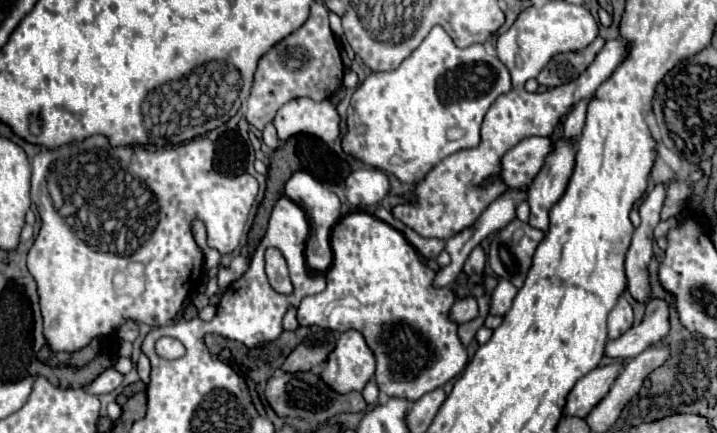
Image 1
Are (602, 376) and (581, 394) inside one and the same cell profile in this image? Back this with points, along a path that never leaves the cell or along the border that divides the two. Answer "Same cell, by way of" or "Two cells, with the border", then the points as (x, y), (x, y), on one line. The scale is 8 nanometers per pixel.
Same cell, by way of (580, 388)

